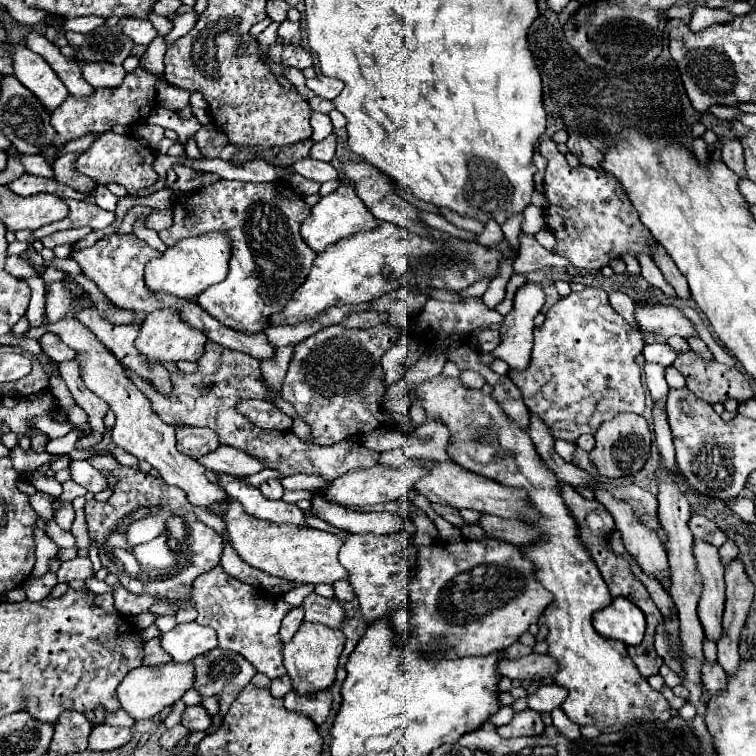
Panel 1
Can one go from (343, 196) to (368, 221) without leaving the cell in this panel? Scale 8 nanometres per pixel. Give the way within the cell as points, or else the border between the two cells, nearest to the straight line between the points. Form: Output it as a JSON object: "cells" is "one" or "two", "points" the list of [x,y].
{"cells":"one","points":[[356,208]]}

